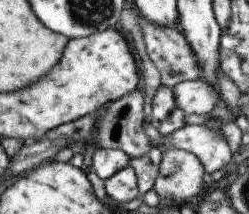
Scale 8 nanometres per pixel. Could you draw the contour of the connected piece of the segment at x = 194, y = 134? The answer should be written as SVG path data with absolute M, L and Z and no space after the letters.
M184 125L171 135L161 136L160 143L168 150L194 153L204 173L212 178L217 178L218 172L230 163L231 154L226 139L218 129L206 125Z

